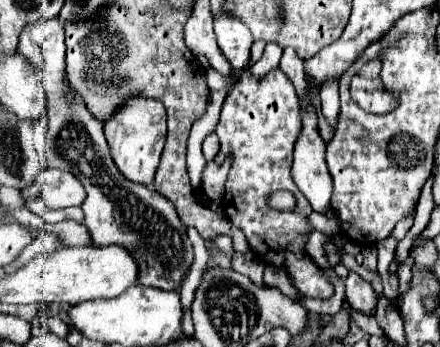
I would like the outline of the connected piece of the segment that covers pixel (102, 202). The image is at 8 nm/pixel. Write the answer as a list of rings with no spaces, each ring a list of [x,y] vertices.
[[[57,18],[39,20],[39,22],[27,24],[23,28],[23,32],[19,36],[19,46],[17,46],[17,52],[23,54],[25,58],[29,58],[29,62],[33,62],[33,66],[41,72],[43,88],[49,98],[45,166],[71,170],[83,182],[83,186],[87,190],[87,200],[83,202],[81,208],[85,212],[85,228],[89,230],[93,246],[117,244],[117,246],[125,248],[139,266],[137,284],[153,286],[159,290],[179,290],[185,274],[189,272],[189,268],[193,264],[193,246],[187,238],[187,228],[181,224],[181,220],[177,218],[177,212],[173,210],[173,206],[169,206],[167,198],[161,198],[161,194],[157,194],[151,188],[137,186],[137,184],[129,182],[127,178],[121,178],[121,172],[113,166],[113,158],[109,154],[109,146],[107,146],[107,140],[103,134],[103,122],[95,120],[87,112],[85,104],[77,96],[69,94],[69,84],[65,82],[65,68],[63,68],[65,66],[65,36],[63,34],[65,34],[63,24]]]

